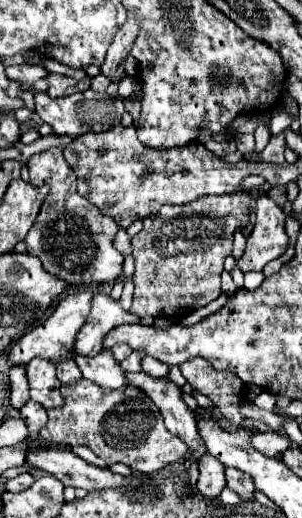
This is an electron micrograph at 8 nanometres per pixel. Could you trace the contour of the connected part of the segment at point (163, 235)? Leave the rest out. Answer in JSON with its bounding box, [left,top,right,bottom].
[132,190,250,318]

